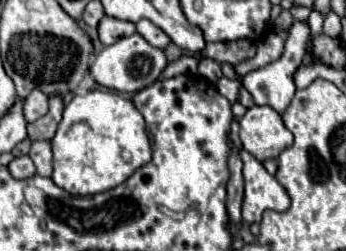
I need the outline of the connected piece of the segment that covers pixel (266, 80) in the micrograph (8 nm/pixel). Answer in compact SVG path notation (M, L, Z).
M293 22L291 28L289 28L289 38L285 42L285 52L279 60L263 66L263 68L257 68L253 72L249 72L247 76L243 76L243 86L249 90L249 94L253 96L255 104L257 106L271 106L275 112L283 114L285 108L289 106L289 100L293 98L295 94L295 82L293 82L293 76L295 72L299 70L299 66L303 64L305 60L305 46L307 46L307 40L309 40L309 26L303 24L303 22Z

